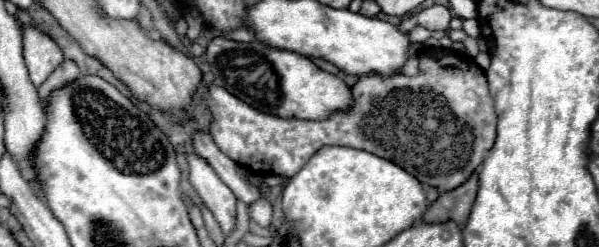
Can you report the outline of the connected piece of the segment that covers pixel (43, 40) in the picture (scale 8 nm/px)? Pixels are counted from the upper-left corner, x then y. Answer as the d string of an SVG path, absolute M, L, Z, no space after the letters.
M36 27L24 31L24 61L34 87L40 87L48 75L64 61L60 47L52 37Z

